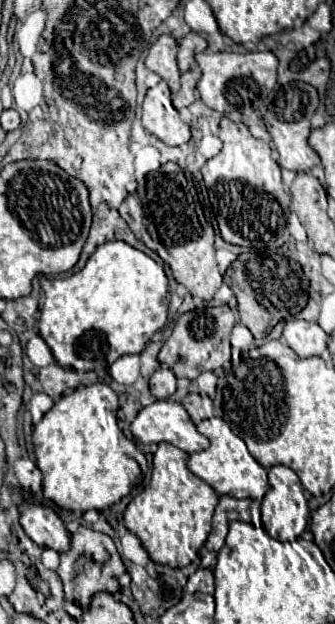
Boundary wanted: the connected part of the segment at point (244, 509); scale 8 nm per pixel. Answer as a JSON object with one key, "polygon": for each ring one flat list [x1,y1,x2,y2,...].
{"polygon":[[220,497,220,503,216,507,214,519,212,519,212,531,206,539,206,549,220,551,224,545,224,539,228,535,228,525,232,521,248,521,250,519,250,501,248,499,234,499,234,497]]}

